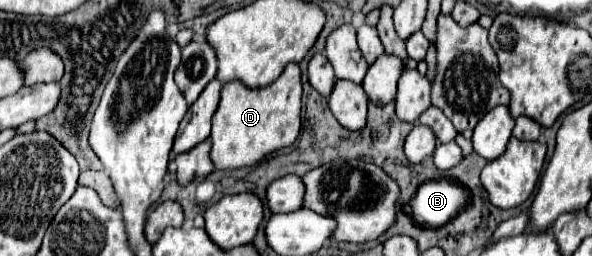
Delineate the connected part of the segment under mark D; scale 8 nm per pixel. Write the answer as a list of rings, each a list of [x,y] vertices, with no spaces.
[[[288,63],[282,75],[260,89],[250,89],[244,83],[228,81],[222,87],[222,99],[216,115],[212,117],[212,151],[210,157],[216,169],[230,171],[242,169],[258,163],[264,155],[288,147],[296,141],[300,131],[300,67],[298,63]]]

